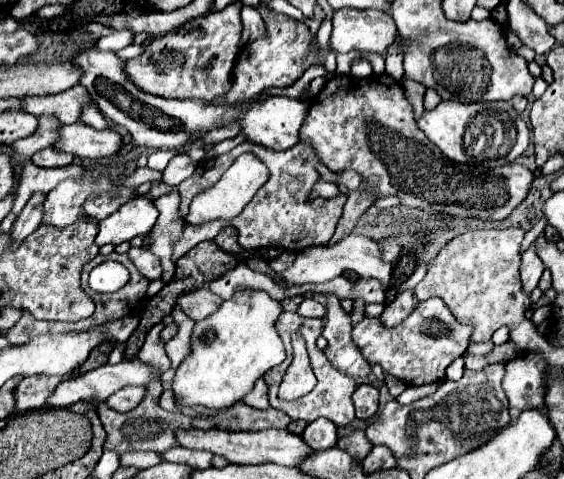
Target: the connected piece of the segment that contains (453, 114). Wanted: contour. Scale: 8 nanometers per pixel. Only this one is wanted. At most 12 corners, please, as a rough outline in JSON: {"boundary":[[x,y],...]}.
{"boundary":[[441,101],[417,119],[451,159],[465,163],[463,133],[487,102]]}

